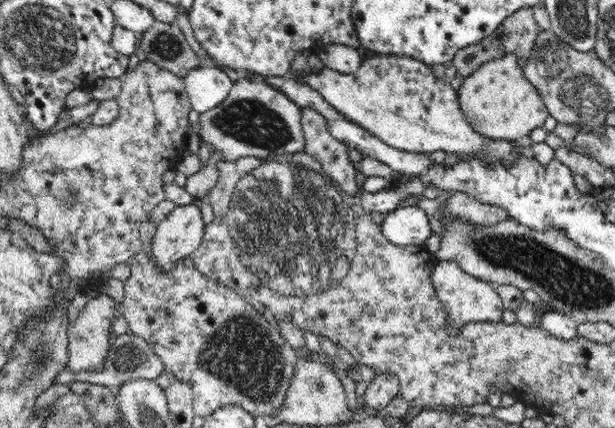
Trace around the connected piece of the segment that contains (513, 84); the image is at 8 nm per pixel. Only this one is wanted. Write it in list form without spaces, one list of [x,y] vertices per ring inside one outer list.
[[[514,54],[485,62],[478,70],[463,77],[458,93],[461,109],[471,127],[491,140],[515,141],[530,134],[534,128],[544,126],[549,116],[542,97],[524,77],[524,71]]]

